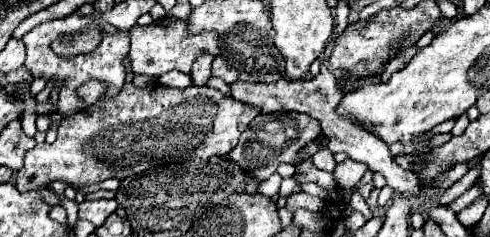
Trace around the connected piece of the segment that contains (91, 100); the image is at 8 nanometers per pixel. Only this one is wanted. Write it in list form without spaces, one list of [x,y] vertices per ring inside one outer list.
[[[88,81],[82,89],[78,89],[78,97],[84,99],[86,109],[96,105],[102,99],[102,93],[106,93],[106,85],[102,85],[102,81]]]

